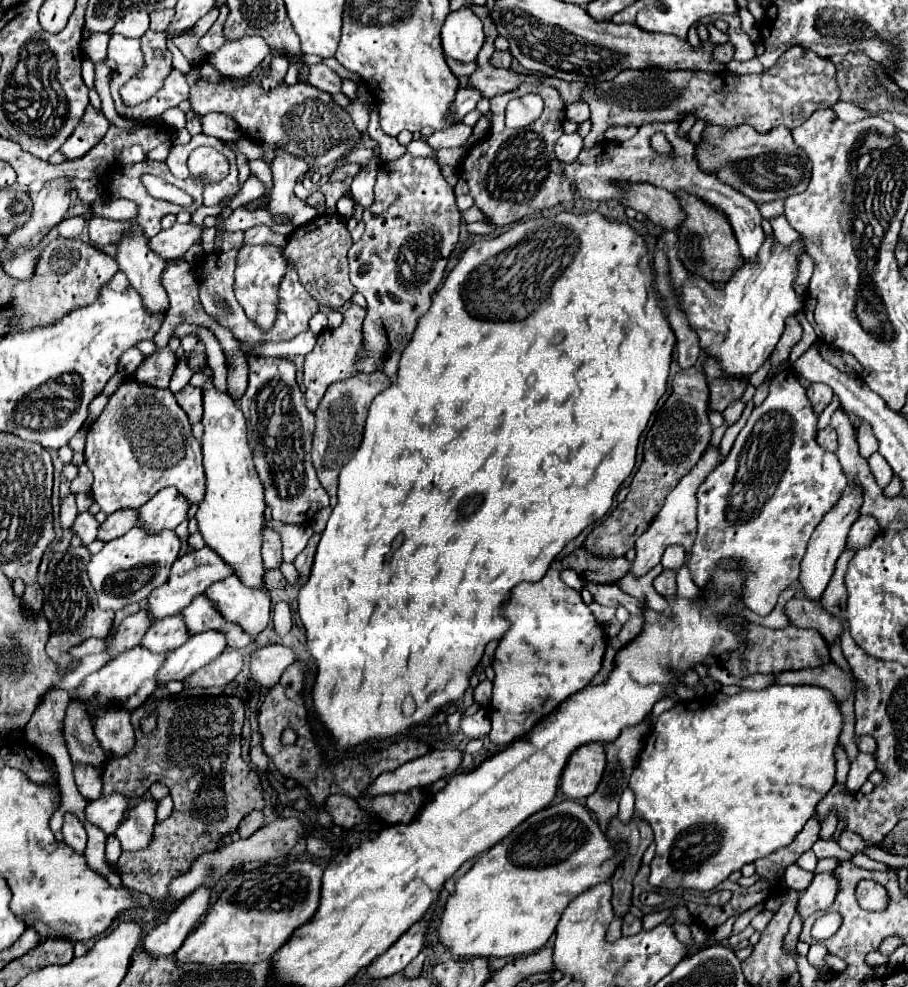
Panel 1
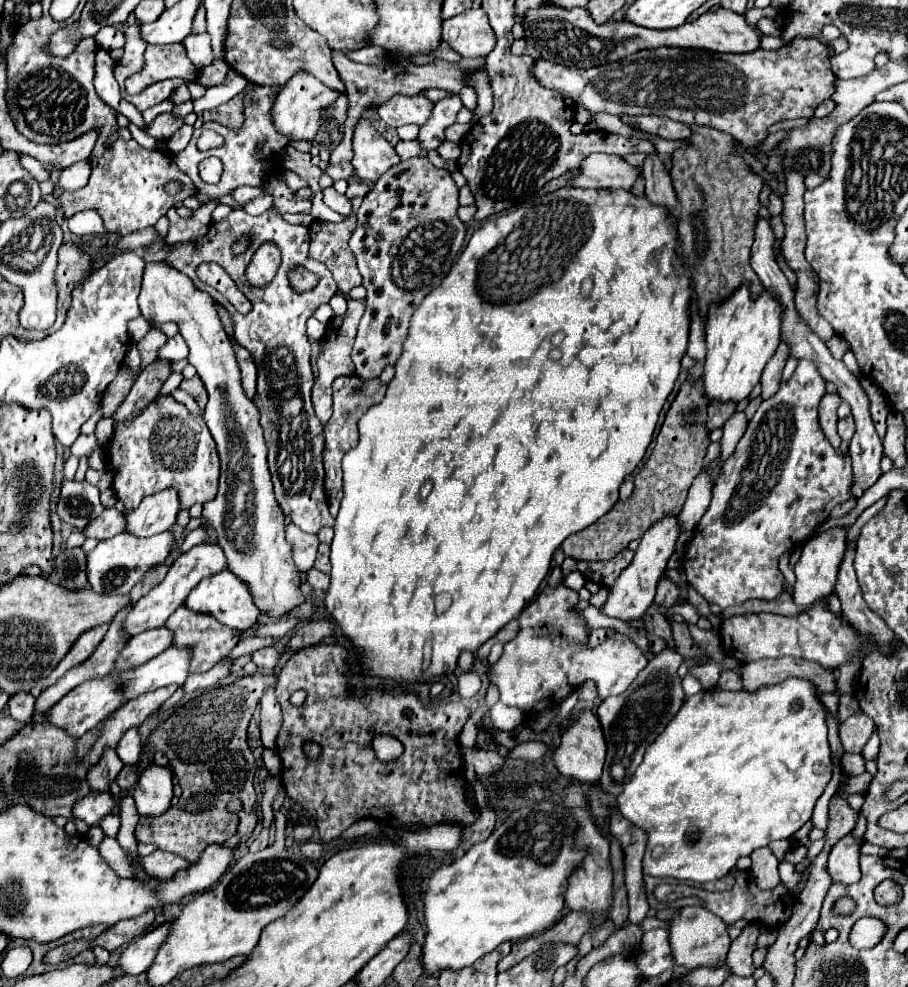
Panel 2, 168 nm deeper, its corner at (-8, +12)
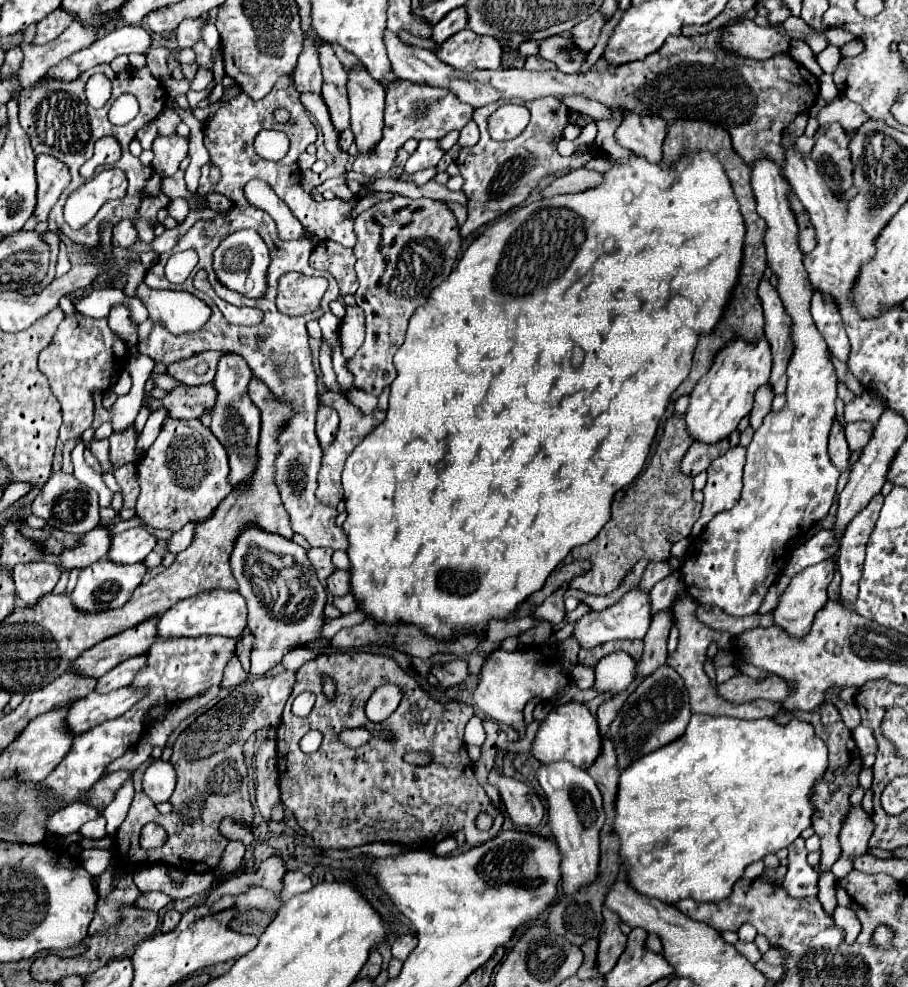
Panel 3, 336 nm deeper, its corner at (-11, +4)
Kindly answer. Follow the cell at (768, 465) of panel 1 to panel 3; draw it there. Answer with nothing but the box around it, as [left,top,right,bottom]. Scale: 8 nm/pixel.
[680,158,840,616]

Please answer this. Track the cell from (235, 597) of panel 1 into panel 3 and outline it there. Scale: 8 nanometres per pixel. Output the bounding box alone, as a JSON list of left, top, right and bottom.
[158,590,246,638]

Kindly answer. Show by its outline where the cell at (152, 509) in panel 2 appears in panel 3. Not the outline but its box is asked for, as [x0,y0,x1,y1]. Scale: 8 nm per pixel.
[108,528,156,564]

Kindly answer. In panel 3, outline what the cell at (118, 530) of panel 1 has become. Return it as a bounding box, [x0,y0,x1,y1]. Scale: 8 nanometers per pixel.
[58,526,110,572]

